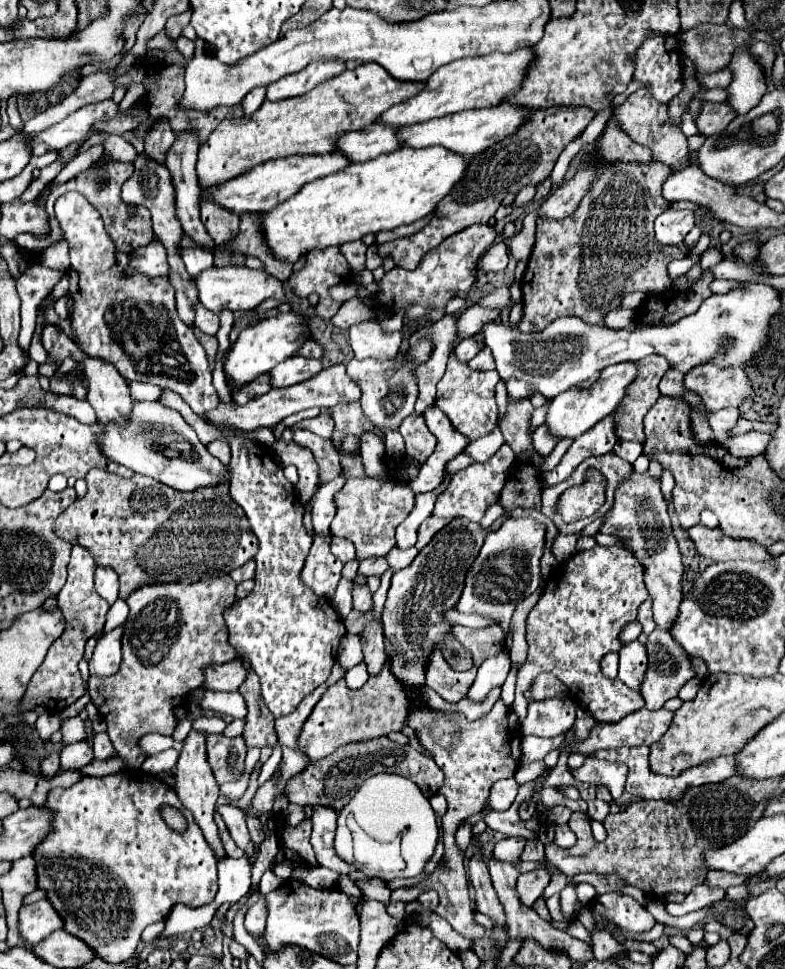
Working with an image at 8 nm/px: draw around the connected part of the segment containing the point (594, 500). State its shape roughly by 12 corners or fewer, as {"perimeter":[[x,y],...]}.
{"perimeter":[[592,469],[584,485],[568,489],[558,501],[570,523],[604,505],[604,487]]}

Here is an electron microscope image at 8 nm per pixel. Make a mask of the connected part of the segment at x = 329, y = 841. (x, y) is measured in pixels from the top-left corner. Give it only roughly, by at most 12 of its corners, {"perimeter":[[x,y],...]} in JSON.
{"perimeter":[[318,807],[312,815],[316,859],[322,867],[352,873],[334,851],[336,811]]}

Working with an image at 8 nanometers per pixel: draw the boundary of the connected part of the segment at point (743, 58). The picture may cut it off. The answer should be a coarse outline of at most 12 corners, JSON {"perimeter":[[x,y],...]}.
{"perimeter":[[740,47],[728,103],[742,115],[766,93],[762,67]]}

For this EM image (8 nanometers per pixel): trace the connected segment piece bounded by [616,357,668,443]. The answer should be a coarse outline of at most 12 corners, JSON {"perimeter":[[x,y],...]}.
{"perimeter":[[660,357],[640,373],[616,409],[620,441],[644,443],[642,419],[660,397],[668,369]]}

